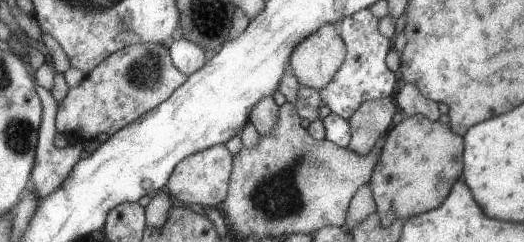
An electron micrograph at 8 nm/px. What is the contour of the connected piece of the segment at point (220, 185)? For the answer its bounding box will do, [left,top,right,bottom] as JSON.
[165,144,233,208]

